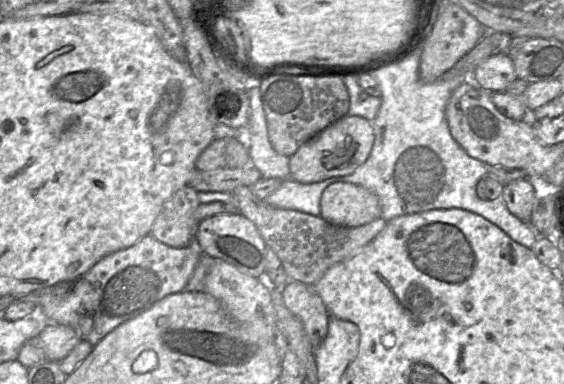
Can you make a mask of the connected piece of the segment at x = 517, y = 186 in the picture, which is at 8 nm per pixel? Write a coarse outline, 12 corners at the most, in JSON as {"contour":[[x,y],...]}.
{"contour":[[528,179],[505,185],[500,199],[528,224],[536,199]]}

